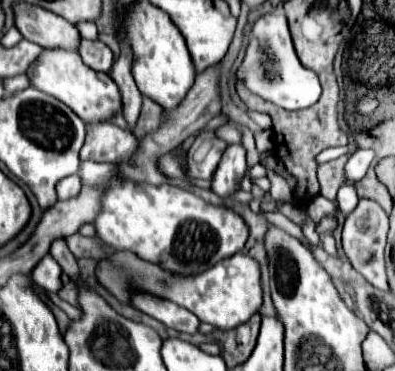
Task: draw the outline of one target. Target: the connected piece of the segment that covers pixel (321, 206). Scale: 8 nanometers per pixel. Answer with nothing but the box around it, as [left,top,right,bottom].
[307,196,337,224]

